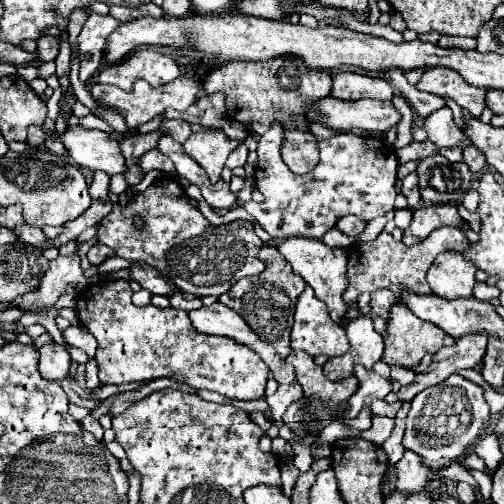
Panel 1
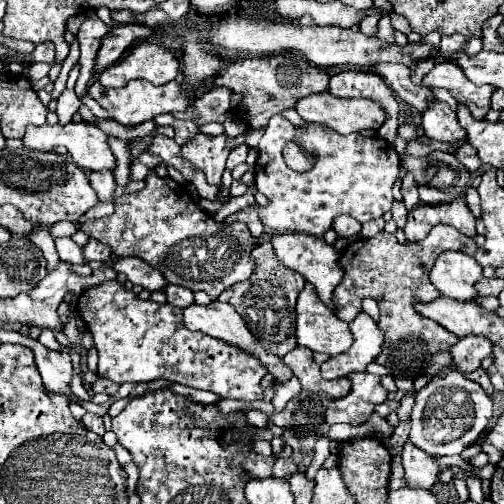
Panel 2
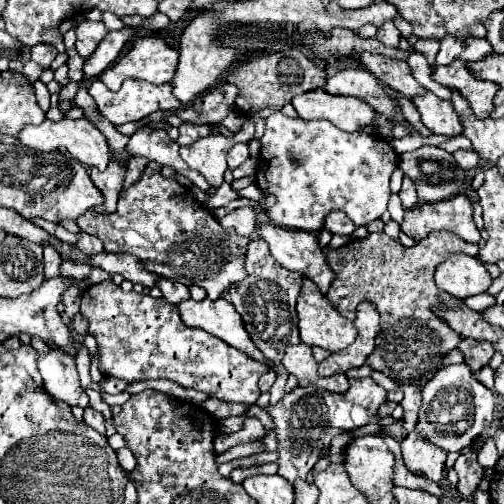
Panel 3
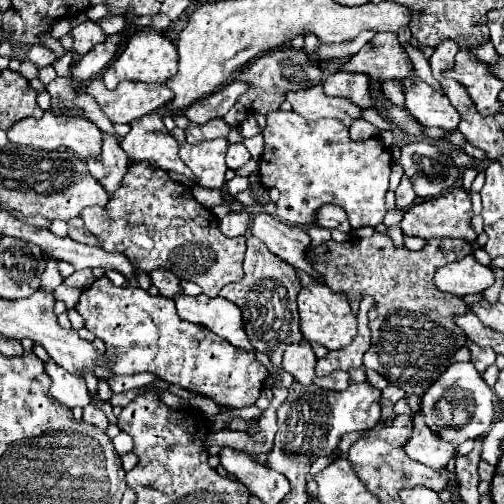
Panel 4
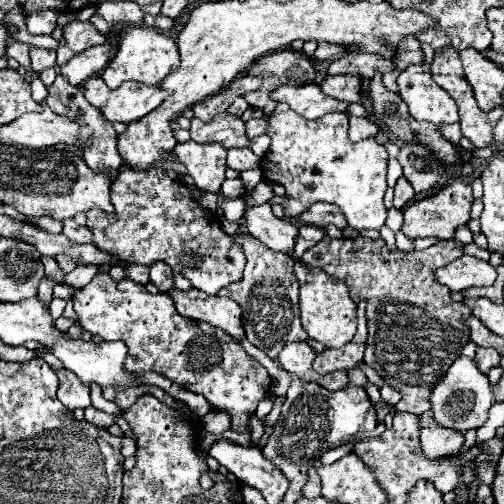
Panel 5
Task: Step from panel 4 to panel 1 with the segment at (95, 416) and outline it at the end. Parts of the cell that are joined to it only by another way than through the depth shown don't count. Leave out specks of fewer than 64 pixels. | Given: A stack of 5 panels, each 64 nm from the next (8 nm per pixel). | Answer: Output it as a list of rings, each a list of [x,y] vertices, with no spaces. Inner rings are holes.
[[[88,414],[88,416],[86,416],[86,418],[84,418],[84,420],[80,422],[80,424],[82,424],[82,428],[84,428],[84,430],[92,432],[92,434],[94,434],[94,436],[96,436],[98,440],[102,440],[102,434],[104,434],[104,428],[100,426],[100,422],[98,422],[96,418],[92,418],[92,416]]]

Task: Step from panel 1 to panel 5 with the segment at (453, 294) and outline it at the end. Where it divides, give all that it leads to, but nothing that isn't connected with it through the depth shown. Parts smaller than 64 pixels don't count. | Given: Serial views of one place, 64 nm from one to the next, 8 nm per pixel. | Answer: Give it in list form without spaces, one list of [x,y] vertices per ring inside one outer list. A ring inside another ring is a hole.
[[[460,256],[436,272],[436,280],[450,290],[464,290],[470,286],[492,286],[496,268],[474,256]]]

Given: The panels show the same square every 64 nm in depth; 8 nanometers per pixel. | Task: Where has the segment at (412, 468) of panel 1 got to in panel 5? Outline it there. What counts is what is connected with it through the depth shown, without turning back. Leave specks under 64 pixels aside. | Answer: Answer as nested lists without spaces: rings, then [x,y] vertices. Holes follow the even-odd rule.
[[[432,410],[420,414],[422,420],[422,430],[420,430],[420,442],[424,448],[426,456],[450,456],[452,452],[458,452],[464,444],[464,432],[460,430],[450,430],[440,426],[432,414]]]

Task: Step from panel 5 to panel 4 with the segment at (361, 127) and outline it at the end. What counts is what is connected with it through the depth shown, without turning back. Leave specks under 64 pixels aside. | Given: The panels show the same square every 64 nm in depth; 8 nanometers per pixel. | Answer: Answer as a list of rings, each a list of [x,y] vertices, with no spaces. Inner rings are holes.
[[[356,118],[352,122],[352,128],[350,128],[350,138],[352,140],[366,140],[366,138],[376,138],[380,134],[380,130],[370,124],[368,120],[362,120],[362,118]]]

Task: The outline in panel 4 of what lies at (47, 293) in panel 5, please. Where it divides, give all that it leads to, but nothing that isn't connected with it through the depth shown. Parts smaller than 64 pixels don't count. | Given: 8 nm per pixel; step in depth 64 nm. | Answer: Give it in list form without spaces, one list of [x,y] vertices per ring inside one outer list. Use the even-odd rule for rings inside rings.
[[[48,260],[46,272],[42,274],[42,284],[40,284],[40,288],[46,290],[46,292],[52,292],[54,286],[58,286],[58,284],[62,284],[62,282],[64,282],[64,278],[62,278],[60,272],[58,272],[56,260]]]

